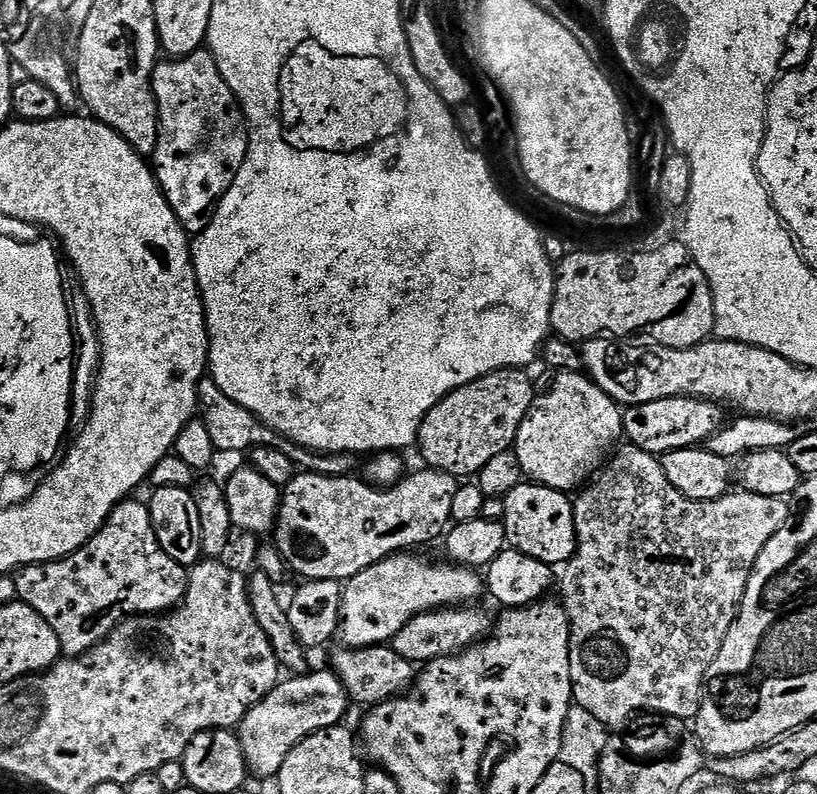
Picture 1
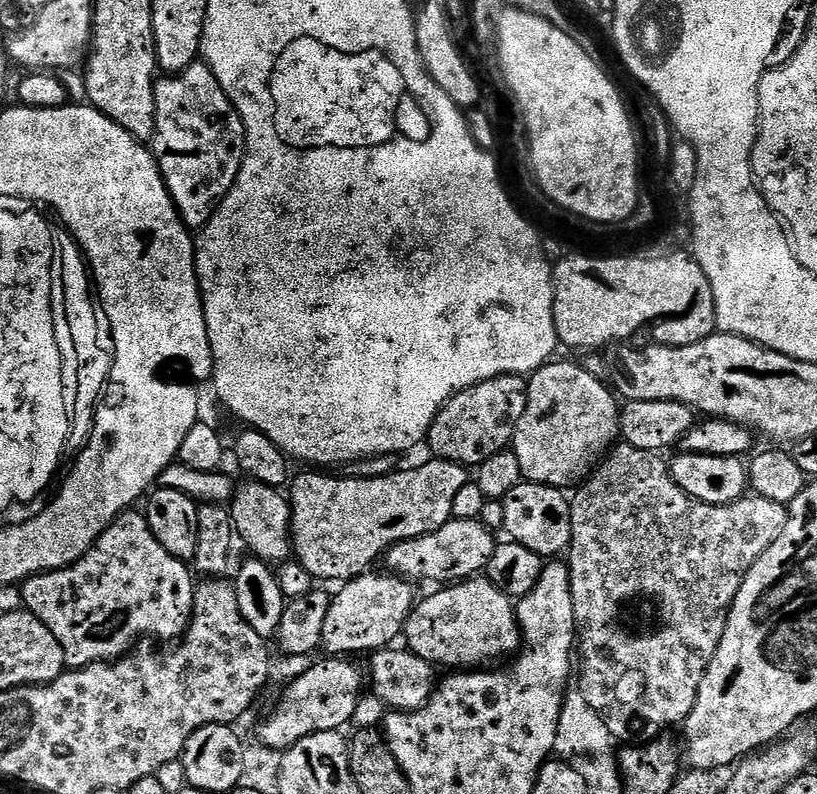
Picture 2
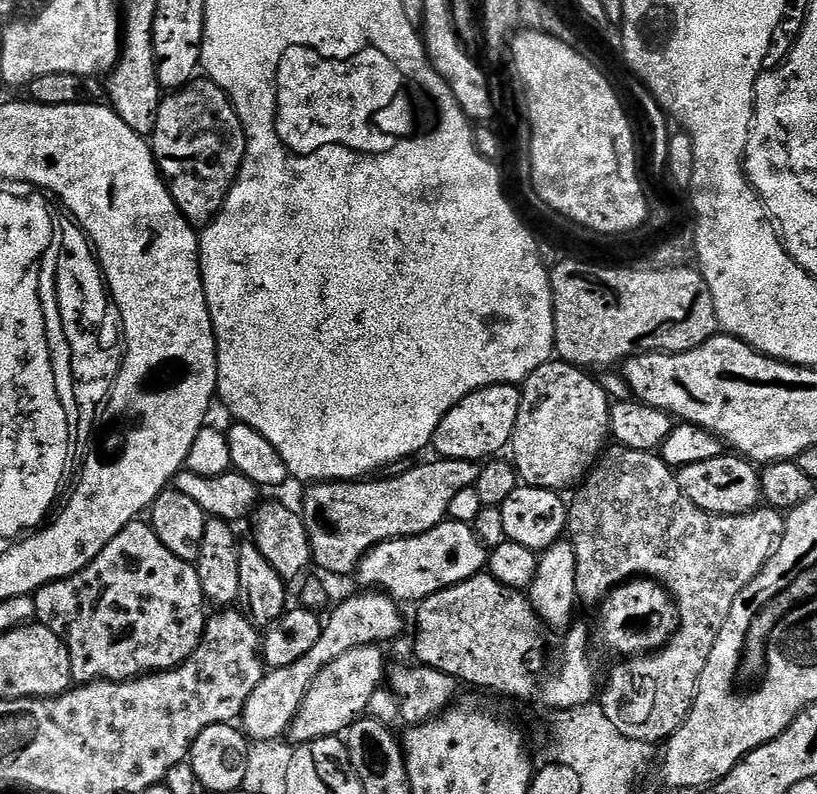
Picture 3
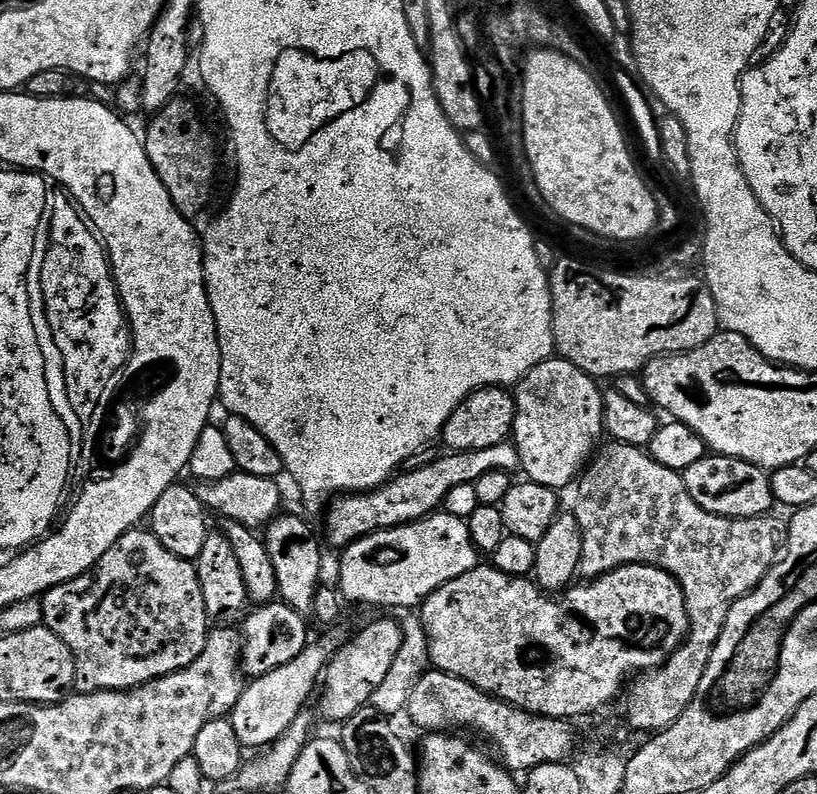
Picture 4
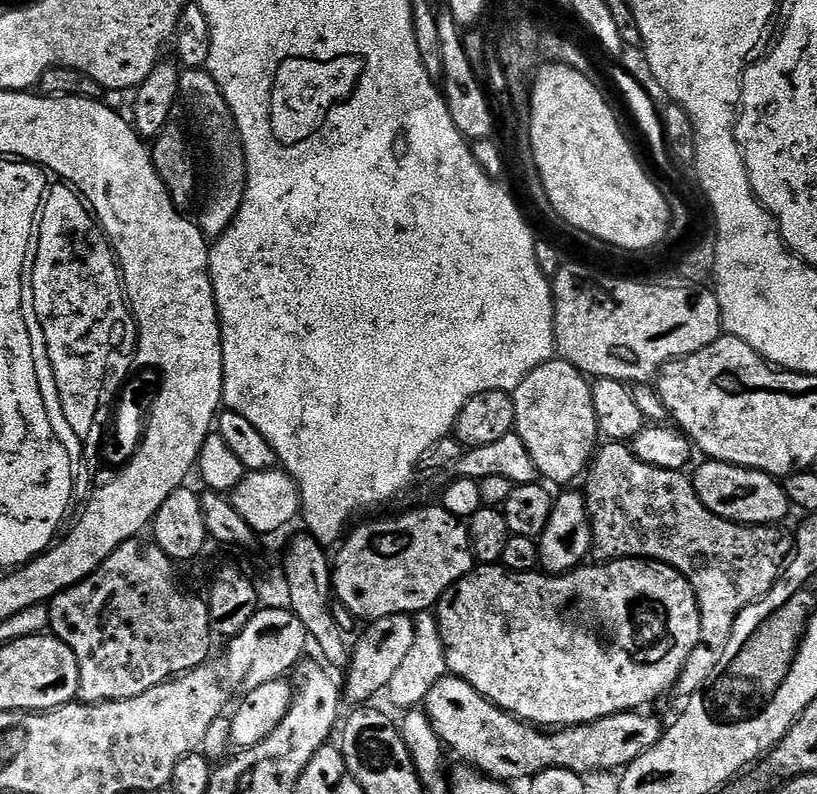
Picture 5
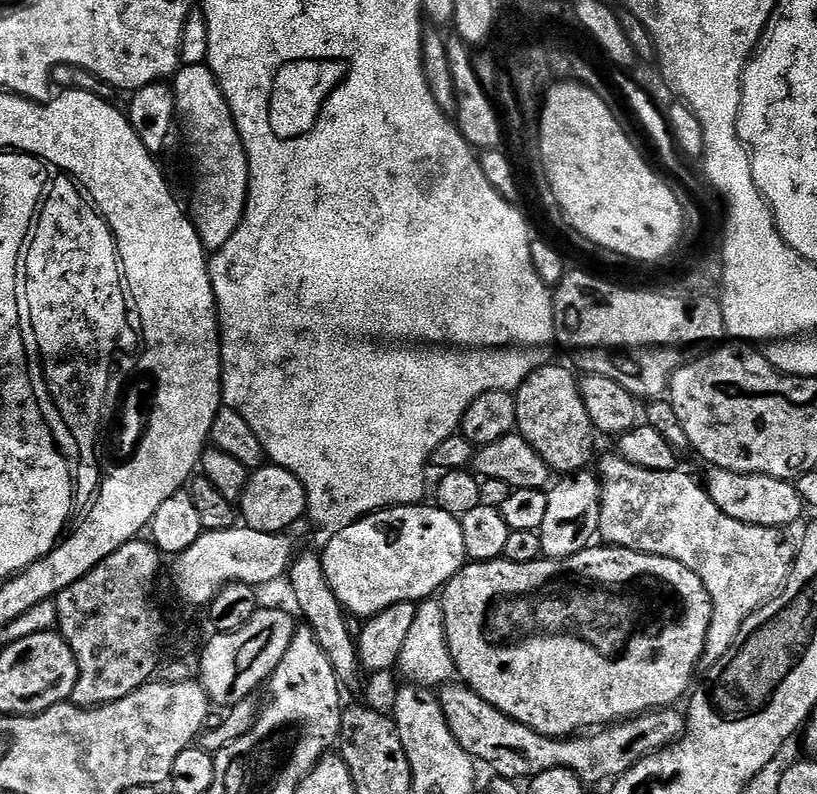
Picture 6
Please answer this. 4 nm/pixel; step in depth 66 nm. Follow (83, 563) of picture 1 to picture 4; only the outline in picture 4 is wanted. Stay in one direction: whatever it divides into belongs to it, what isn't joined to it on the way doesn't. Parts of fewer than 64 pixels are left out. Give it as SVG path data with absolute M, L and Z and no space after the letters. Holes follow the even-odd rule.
M137 526L132 531L122 534L122 538L118 538L118 542L114 542L114 546L110 546L110 550L106 550L106 554L102 554L102 558L92 567L92 571L83 572L77 580L54 586L42 597L44 605L43 627L58 634L58 638L62 638L62 642L66 642L66 646L72 651L72 657L76 663L74 688L77 693L127 692L129 688L141 688L144 684L149 684L158 678L169 676L186 666L190 666L204 652L210 625L206 614L206 602L202 602L202 586L198 582L195 563L170 554L170 550L166 550L166 546L162 546L162 542L158 542L156 535L150 530L144 529L143 532L142 529L143 527Z

